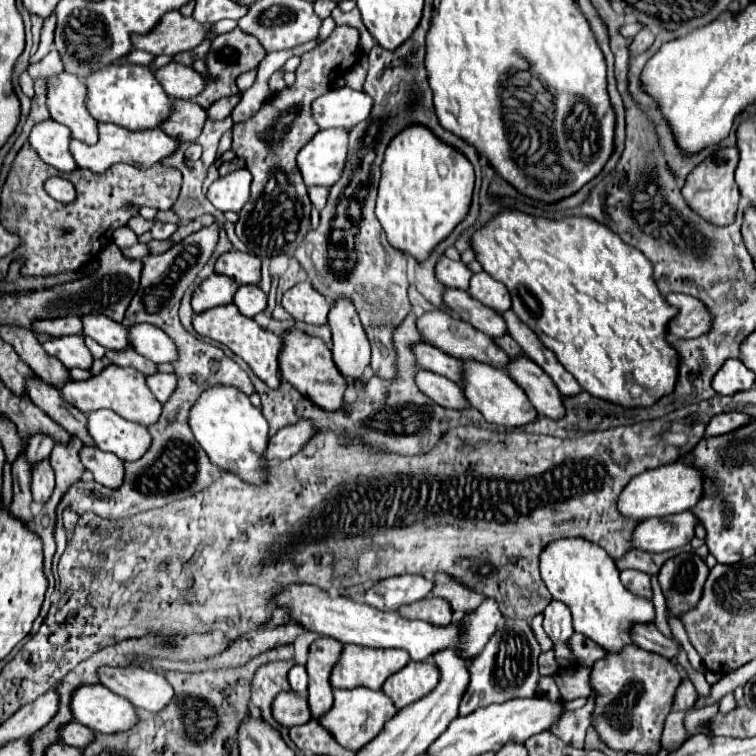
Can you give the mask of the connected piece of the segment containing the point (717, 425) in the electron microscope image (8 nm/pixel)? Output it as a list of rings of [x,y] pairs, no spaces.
[[[727,412],[727,414],[717,414],[715,418],[711,418],[711,422],[707,424],[707,436],[719,436],[725,432],[731,432],[743,424],[749,422],[749,416],[743,412]]]

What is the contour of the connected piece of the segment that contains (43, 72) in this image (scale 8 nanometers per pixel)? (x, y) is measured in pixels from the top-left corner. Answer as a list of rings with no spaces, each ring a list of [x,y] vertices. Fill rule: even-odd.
[[[55,52],[53,54],[47,54],[41,62],[29,66],[29,74],[31,78],[37,78],[37,76],[43,76],[43,78],[51,78],[55,74],[59,74],[63,70],[63,62],[57,60]]]

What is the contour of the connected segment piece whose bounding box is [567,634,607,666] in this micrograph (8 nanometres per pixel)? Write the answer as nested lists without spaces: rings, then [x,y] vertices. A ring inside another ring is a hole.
[[[573,634],[567,646],[571,646],[575,658],[583,666],[593,666],[595,660],[607,656],[607,650],[603,650],[603,646],[595,646],[595,642],[591,642],[589,638],[583,638],[583,634]]]

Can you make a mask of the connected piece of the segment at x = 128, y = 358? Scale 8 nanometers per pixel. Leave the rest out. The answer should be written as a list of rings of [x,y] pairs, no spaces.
[[[131,346],[125,348],[125,350],[107,350],[105,356],[107,356],[113,364],[137,368],[137,370],[141,370],[143,374],[153,374],[153,372],[157,372],[157,366],[155,366],[151,360],[139,356]]]

